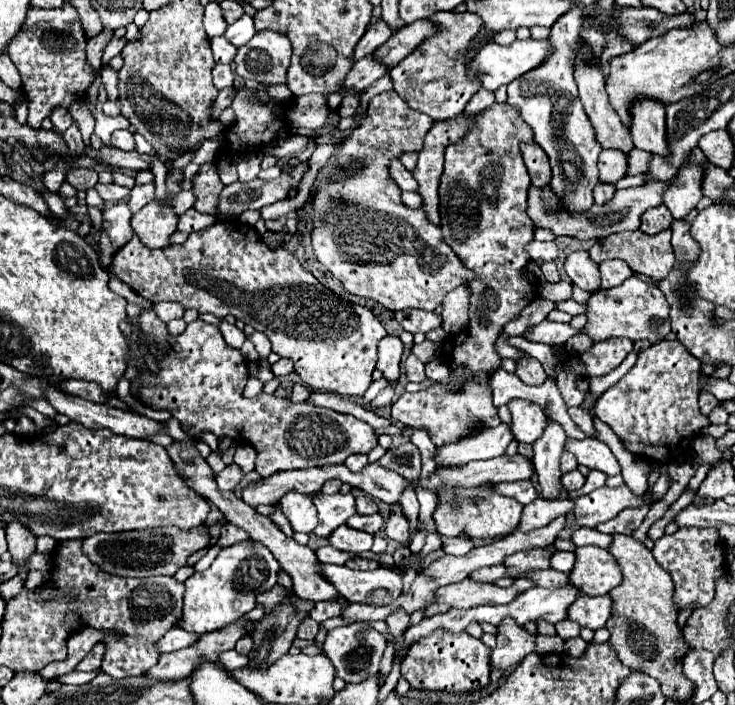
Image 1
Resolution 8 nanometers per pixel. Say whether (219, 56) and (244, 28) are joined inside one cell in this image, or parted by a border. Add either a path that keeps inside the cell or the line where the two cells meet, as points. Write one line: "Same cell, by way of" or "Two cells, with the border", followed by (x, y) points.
Two cells, with the border (224, 35), (224, 38), (226, 38), (228, 42), (231, 42), (237, 49)

